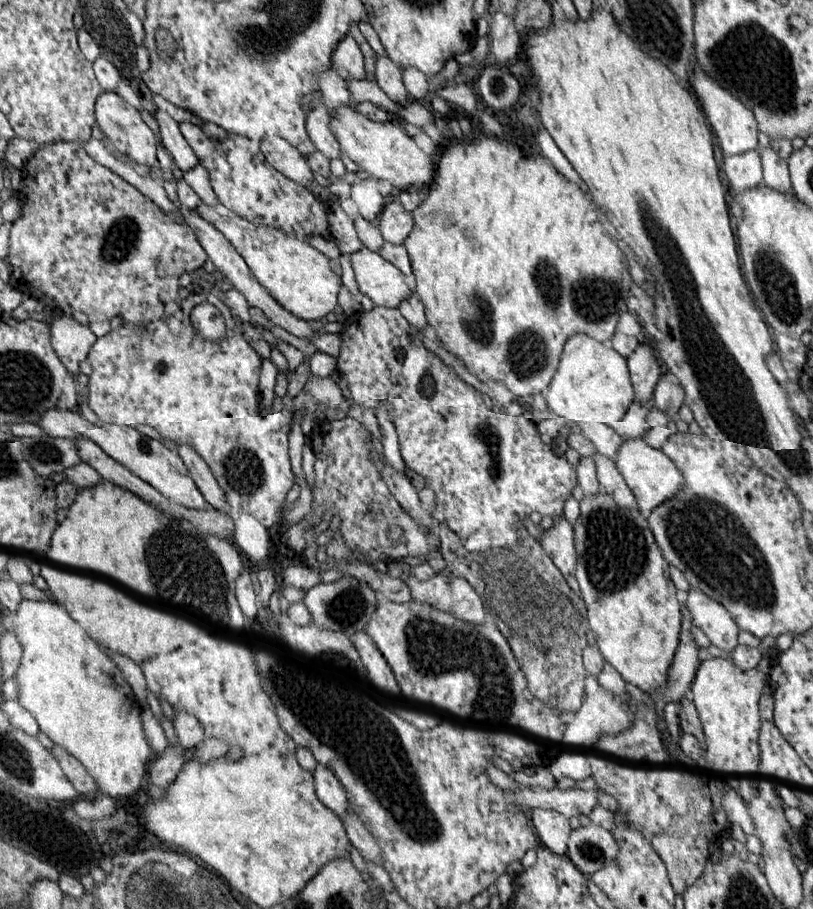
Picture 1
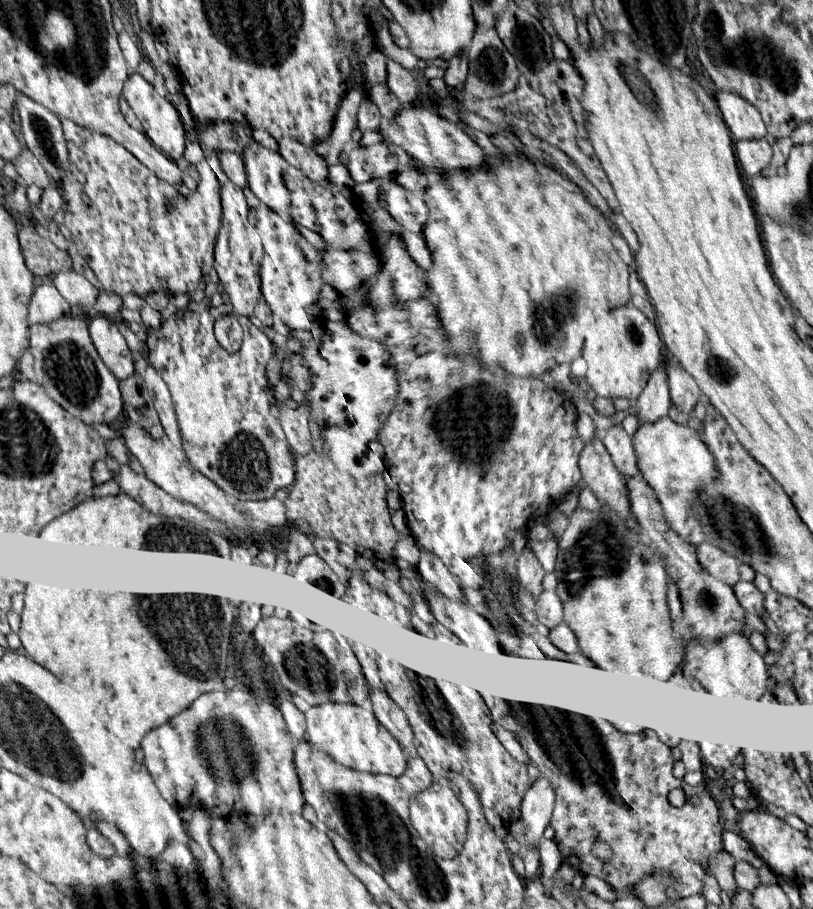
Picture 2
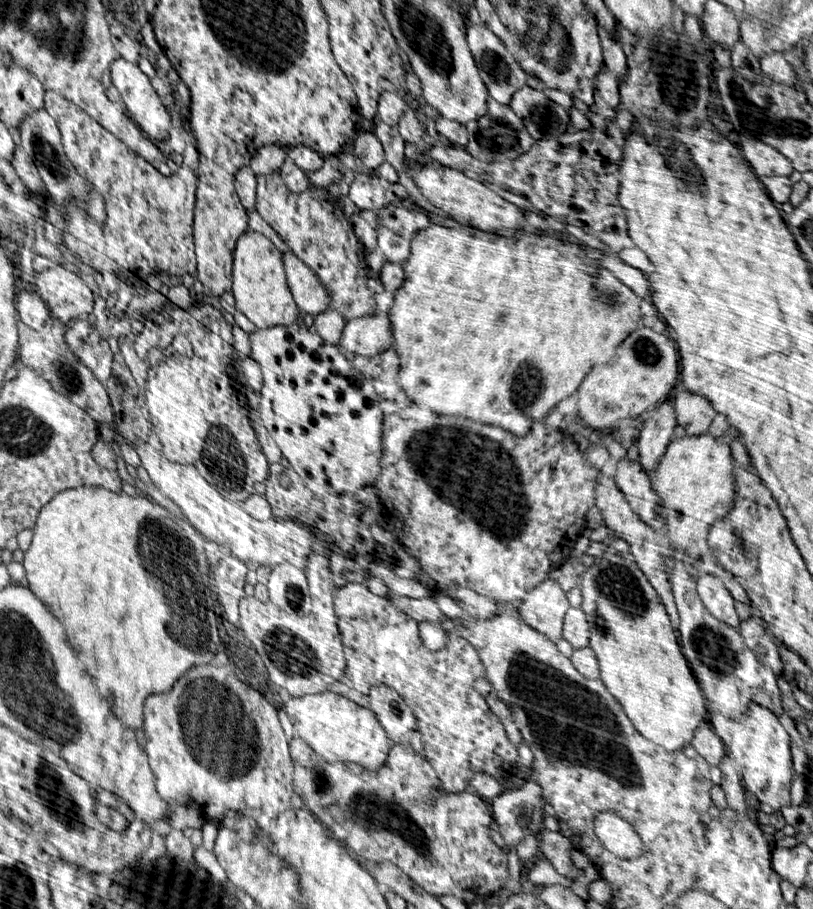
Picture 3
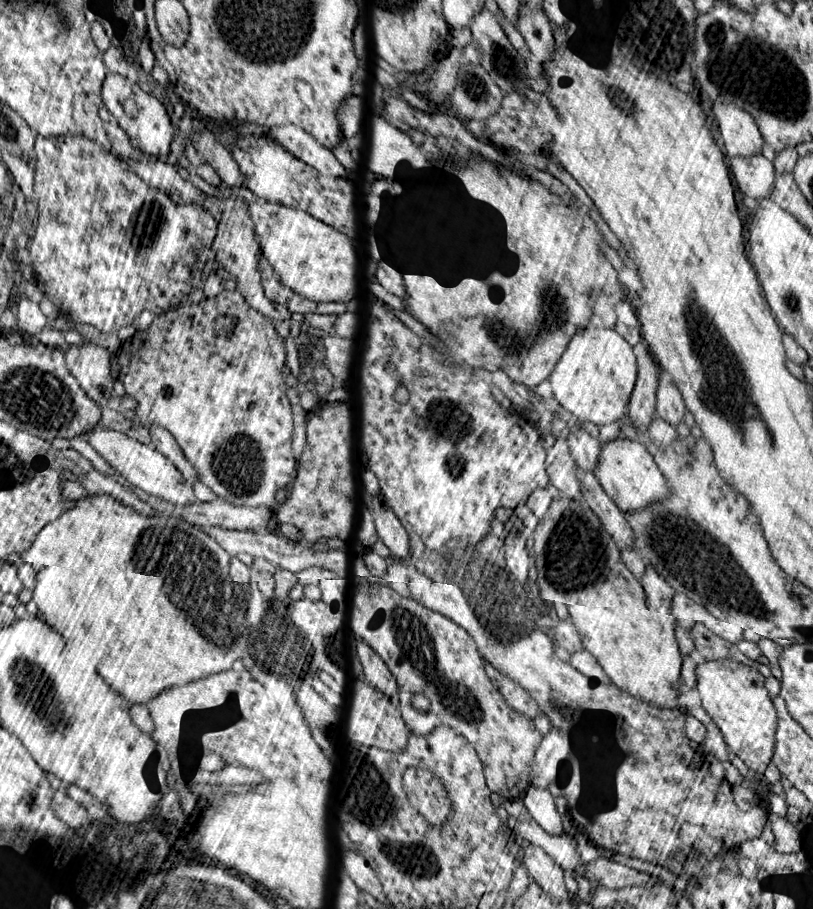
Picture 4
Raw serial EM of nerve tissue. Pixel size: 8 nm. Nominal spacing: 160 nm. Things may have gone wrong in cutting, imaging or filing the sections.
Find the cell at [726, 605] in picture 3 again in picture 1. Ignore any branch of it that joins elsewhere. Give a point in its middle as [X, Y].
[706, 612]

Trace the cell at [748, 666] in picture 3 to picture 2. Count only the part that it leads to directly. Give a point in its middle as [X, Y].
[713, 613]

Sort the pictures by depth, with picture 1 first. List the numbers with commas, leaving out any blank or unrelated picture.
1, 4, 2, 3

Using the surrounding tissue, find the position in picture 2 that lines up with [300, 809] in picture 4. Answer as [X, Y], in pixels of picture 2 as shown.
[263, 829]

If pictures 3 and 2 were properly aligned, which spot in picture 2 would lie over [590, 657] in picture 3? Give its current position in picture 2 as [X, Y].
[568, 632]

